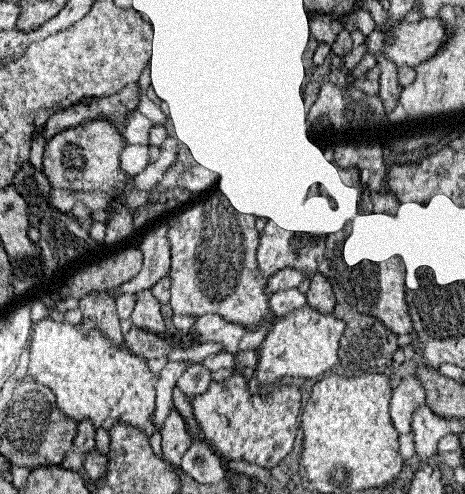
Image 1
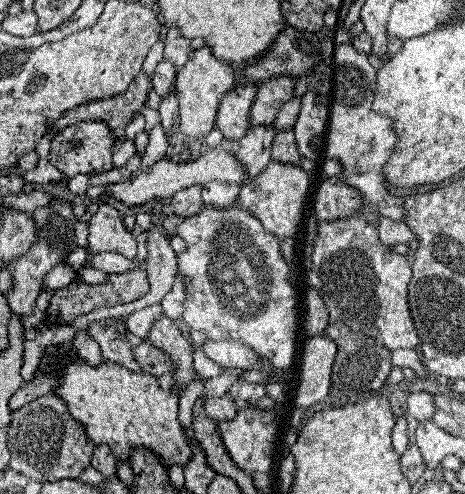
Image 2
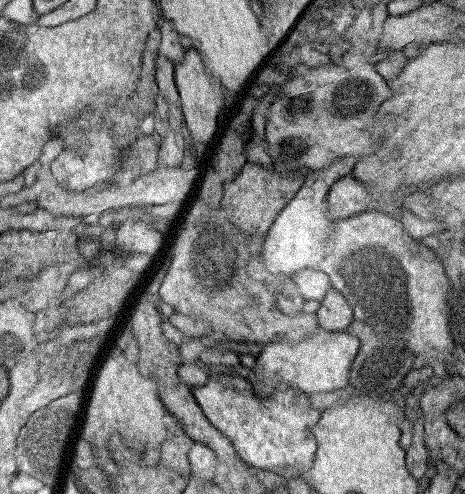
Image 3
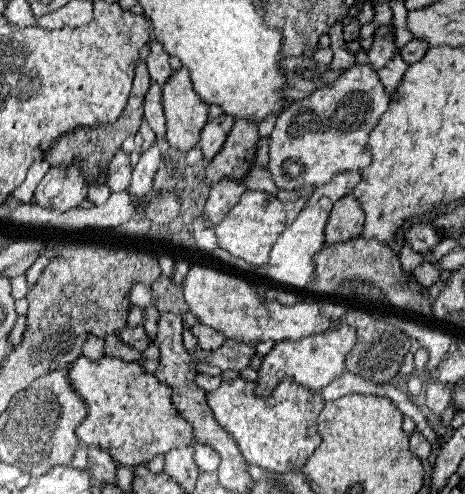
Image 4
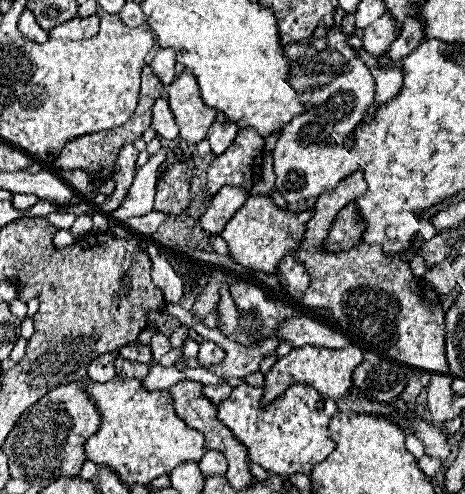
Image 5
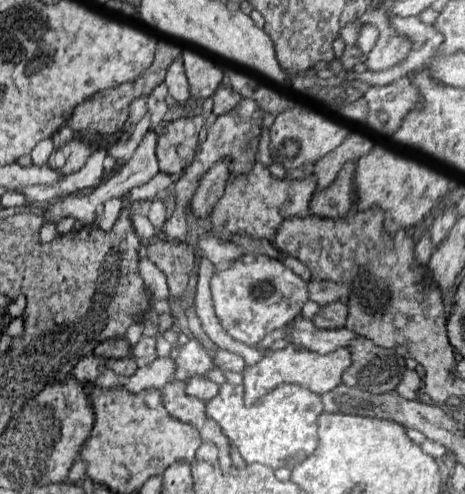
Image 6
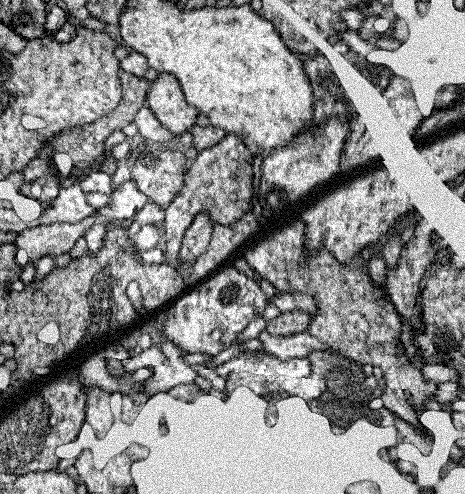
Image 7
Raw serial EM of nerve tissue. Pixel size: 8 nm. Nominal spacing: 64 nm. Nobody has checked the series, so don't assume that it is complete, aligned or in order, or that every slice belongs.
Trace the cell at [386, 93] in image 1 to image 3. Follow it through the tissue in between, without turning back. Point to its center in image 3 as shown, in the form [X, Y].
[366, 35]

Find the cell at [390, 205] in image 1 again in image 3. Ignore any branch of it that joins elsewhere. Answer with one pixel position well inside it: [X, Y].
[418, 228]

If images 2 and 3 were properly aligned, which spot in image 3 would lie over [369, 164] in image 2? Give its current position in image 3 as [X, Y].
[382, 160]

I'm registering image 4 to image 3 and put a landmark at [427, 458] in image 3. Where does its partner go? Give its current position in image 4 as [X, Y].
[431, 439]

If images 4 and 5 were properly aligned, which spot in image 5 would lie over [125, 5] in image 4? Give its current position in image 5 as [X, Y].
[131, 16]

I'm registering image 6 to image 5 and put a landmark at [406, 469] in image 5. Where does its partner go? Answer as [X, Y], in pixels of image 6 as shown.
[411, 452]

